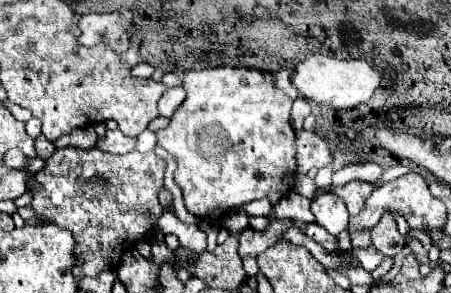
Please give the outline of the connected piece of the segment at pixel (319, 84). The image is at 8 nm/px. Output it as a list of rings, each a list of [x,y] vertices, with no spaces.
[[[309,54],[303,62],[297,62],[291,72],[291,84],[299,90],[299,94],[317,104],[325,104],[331,108],[355,108],[365,104],[373,92],[379,88],[383,80],[383,72],[363,60],[337,60],[325,54]]]

